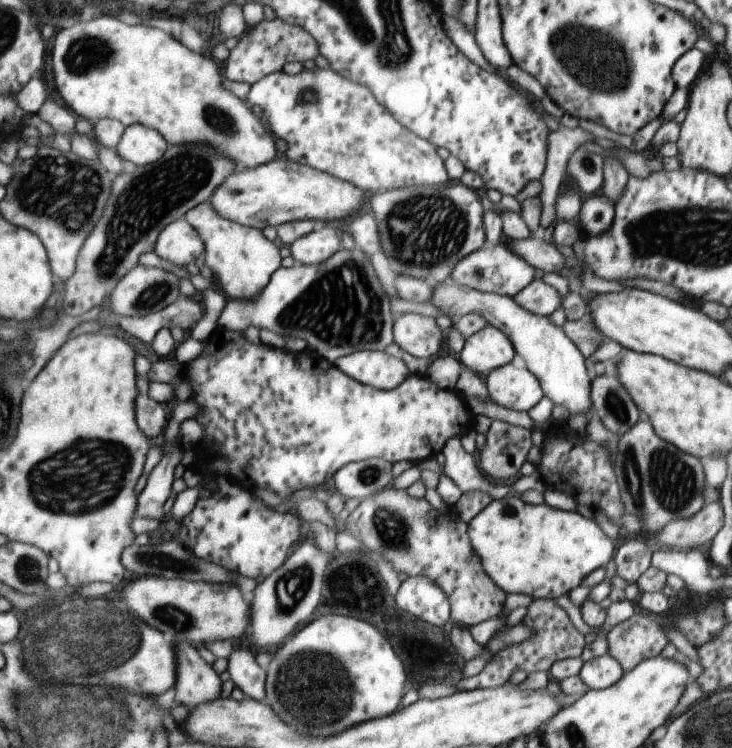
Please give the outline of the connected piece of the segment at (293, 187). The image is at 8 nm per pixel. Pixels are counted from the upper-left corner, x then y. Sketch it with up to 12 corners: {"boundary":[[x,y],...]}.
{"boundary":[[286,156],[239,169],[212,196],[262,231],[360,208],[355,185]]}

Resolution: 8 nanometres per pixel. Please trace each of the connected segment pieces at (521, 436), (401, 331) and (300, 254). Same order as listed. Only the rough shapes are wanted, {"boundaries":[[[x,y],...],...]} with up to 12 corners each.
{"boundaries":[[[494,420],[475,455],[494,482],[518,474],[530,429]],[[404,314],[395,342],[416,358],[434,358],[442,332],[432,317]],[[332,226],[303,235],[290,246],[299,265],[324,263],[340,248]]]}

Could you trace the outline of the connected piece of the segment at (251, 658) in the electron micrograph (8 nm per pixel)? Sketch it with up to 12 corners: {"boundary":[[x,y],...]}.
{"boundary":[[236,650],[226,677],[247,697],[267,698],[267,670],[253,650]]}

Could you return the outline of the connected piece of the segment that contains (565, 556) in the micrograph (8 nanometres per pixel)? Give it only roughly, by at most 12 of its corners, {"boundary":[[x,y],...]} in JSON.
{"boundary":[[511,493],[468,524],[505,594],[568,595],[614,556],[597,522]]}

